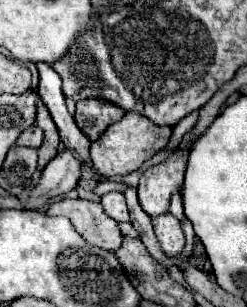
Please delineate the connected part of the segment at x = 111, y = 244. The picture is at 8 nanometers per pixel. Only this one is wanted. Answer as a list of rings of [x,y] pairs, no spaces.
[[[62,200],[52,204],[46,210],[48,216],[66,216],[74,228],[80,232],[80,236],[90,242],[92,246],[104,248],[104,250],[118,250],[122,246],[122,232],[118,228],[118,222],[108,218],[102,210],[100,202],[90,200]]]

